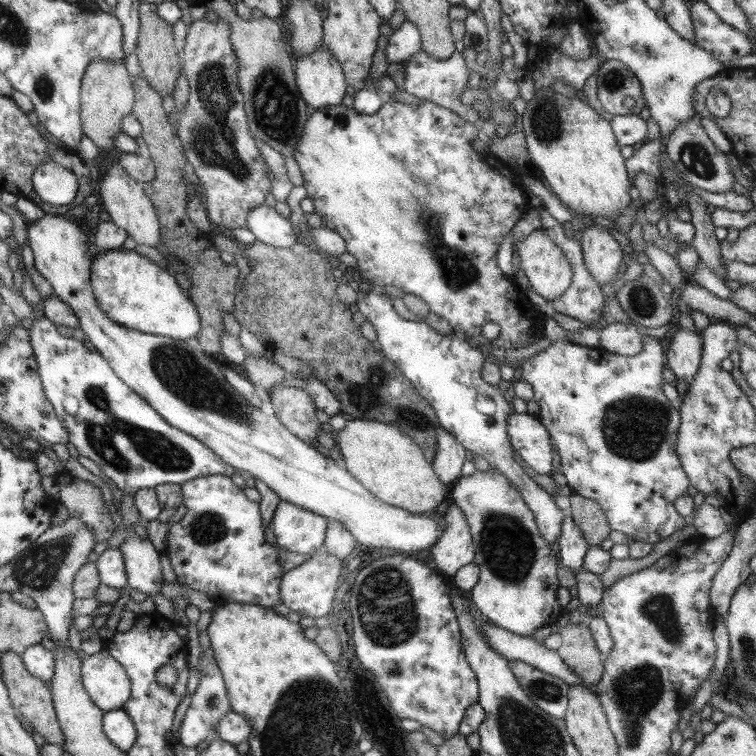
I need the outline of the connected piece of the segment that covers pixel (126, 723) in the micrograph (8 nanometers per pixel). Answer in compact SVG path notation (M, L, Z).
M124 709L106 712L103 717L103 730L115 746L126 754L135 744L136 727Z

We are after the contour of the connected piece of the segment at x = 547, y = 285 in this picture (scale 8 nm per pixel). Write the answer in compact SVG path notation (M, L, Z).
M540 228L532 231L530 235L518 242L517 249L521 268L526 273L530 286L536 294L550 302L567 292L574 280L574 268L568 263L563 249L556 246L556 242L552 241L547 232Z

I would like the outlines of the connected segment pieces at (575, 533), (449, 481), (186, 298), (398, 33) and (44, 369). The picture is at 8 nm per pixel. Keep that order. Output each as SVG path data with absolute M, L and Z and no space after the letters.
M567 512L565 515L562 534L560 534L556 545L563 565L570 568L572 572L576 572L578 569L584 568L584 557L590 549L590 545L584 539L583 532L580 531L572 516Z
M448 430L439 432L439 449L432 460L435 474L444 486L455 486L462 475L462 467L466 461L466 449L454 434Z
M131 245L100 252L91 265L91 276L100 310L120 326L181 341L196 338L203 328L192 295L184 293L168 270L136 253Z
M405 21L388 38L385 54L388 63L405 64L416 57L422 48L421 35L416 26Z
M42 316L40 319L31 323L27 322L26 325L32 338L32 350L35 351L36 362L39 363L39 374L40 378L43 380L43 388L46 391L47 397L54 404L56 414L70 432L69 442L72 443L72 446L77 448L80 455L86 456L86 458L90 458L92 462L96 463L96 465L102 469L102 472L106 474L106 477L112 480L112 482L118 486L118 489L124 492L124 496L134 494L141 489L152 489L158 485L168 485L169 483L182 485L184 482L192 481L196 478L208 477L216 474L232 477L234 473L238 473L235 467L229 466L226 462L223 462L223 459L220 458L215 451L210 450L210 448L208 448L206 444L200 442L199 439L172 426L172 424L169 423L167 419L147 401L147 399L144 399L142 395L136 394L136 391L132 390L132 387L129 387L127 383L112 370L111 365L104 360L104 357L98 351L90 350L83 342L81 343L72 337L65 337L60 334L56 329L56 324L48 320L46 316Z

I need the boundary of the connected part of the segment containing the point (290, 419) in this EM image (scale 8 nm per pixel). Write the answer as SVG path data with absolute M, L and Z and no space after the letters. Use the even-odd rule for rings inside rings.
M282 382L272 386L268 392L272 403L272 412L280 418L280 422L288 427L302 441L319 444L316 432L320 430L320 422L316 416L315 399L302 388L282 386Z

